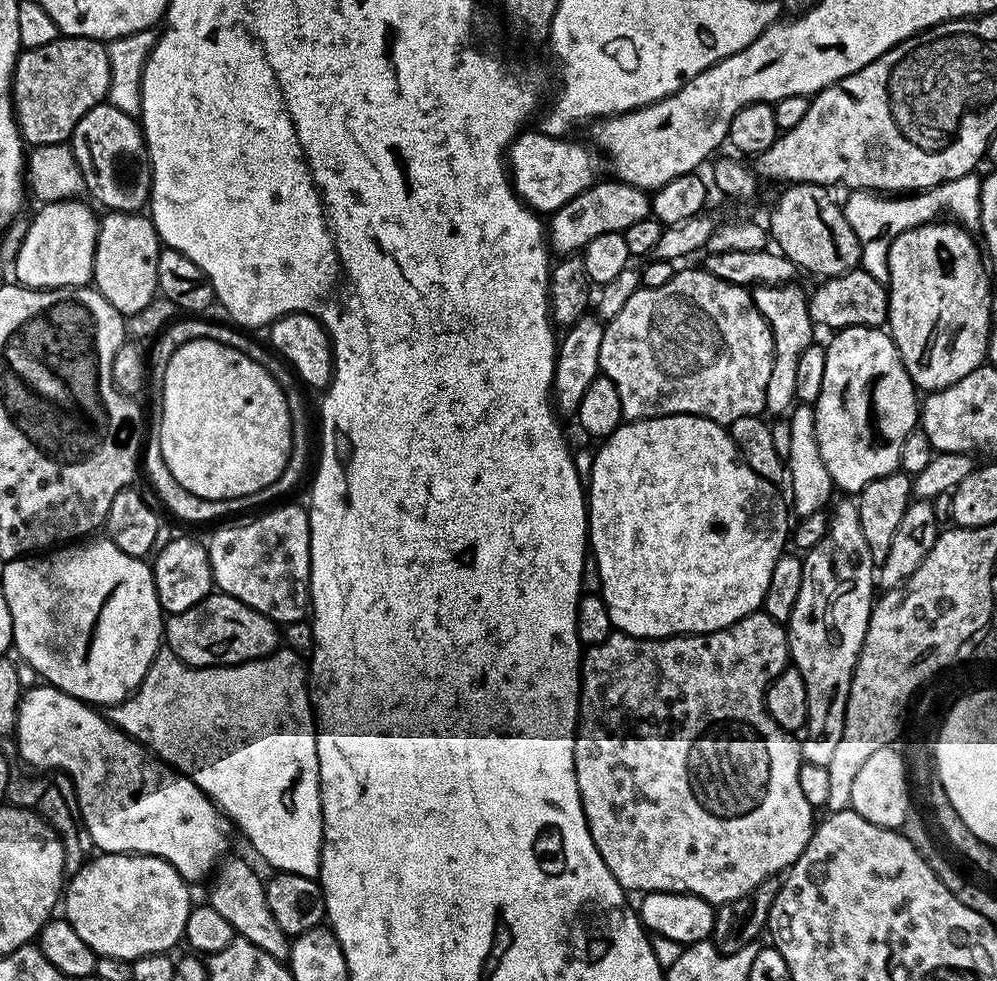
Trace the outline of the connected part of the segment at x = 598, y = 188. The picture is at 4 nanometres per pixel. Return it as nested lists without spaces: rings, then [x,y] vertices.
[[[615,178],[607,179],[590,185],[586,190],[582,190],[582,194],[578,194],[578,198],[566,202],[566,206],[551,213],[546,224],[546,240],[553,253],[579,253],[588,245],[590,238],[598,238],[598,234],[607,232],[624,233],[627,228],[634,226],[634,222],[642,222],[642,218],[650,215],[652,201],[649,193]]]

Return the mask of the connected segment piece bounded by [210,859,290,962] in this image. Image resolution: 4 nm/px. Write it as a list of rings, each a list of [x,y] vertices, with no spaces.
[[[228,860],[215,869],[212,884],[212,897],[210,903],[226,922],[236,931],[237,937],[254,942],[266,954],[270,954],[275,960],[287,961],[290,938],[274,922],[274,914],[270,914],[270,906],[266,906],[266,894],[264,893],[265,881],[244,860]]]

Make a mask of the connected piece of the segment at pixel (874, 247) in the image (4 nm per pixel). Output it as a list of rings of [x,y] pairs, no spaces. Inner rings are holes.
[[[973,174],[954,178],[927,190],[900,194],[895,198],[872,190],[849,191],[848,197],[842,200],[842,207],[846,222],[850,222],[850,230],[854,230],[860,243],[860,267],[870,274],[870,278],[887,281],[891,243],[904,231],[920,224],[930,224],[940,217],[951,218],[968,230],[975,229],[980,223],[980,181],[981,177]]]

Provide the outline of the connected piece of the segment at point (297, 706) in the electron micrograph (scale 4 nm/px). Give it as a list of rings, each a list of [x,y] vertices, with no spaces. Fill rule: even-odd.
[[[164,646],[156,653],[150,670],[146,670],[146,678],[142,678],[136,691],[121,704],[111,705],[107,709],[106,715],[117,728],[121,728],[127,736],[133,736],[153,756],[160,757],[165,764],[181,772],[183,776],[190,777],[194,786],[198,786],[204,791],[235,827],[237,824],[244,831],[245,838],[252,840],[253,850],[272,867],[272,870],[302,874],[313,878],[319,877],[320,848],[324,845],[324,811],[320,805],[322,781],[318,766],[318,750],[316,749],[317,729],[314,727],[310,672],[306,667],[305,657],[288,647],[281,646],[269,656],[263,656],[260,660],[248,660],[245,664],[226,664],[215,668],[191,668],[189,664],[183,664],[167,646]]]

